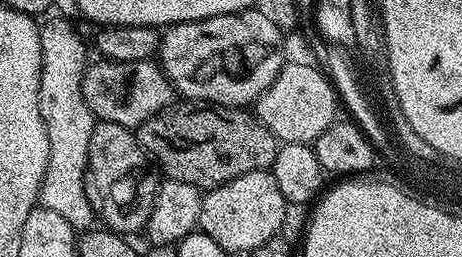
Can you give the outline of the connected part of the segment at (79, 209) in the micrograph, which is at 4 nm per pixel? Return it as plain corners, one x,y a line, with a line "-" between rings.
67,17
42,20
39,28
41,37
41,89
39,90
39,108
41,121
45,121
45,133
49,133
49,165
45,169
43,184
39,190
39,203
45,209
53,209
60,217
65,217
69,225
76,229
87,229
92,226
91,219
96,218
95,210
89,205
89,197
85,197
85,169
89,157
89,137
93,137
96,125
95,114
85,105
85,97
81,93
83,72
88,66
87,47
79,36
74,22

